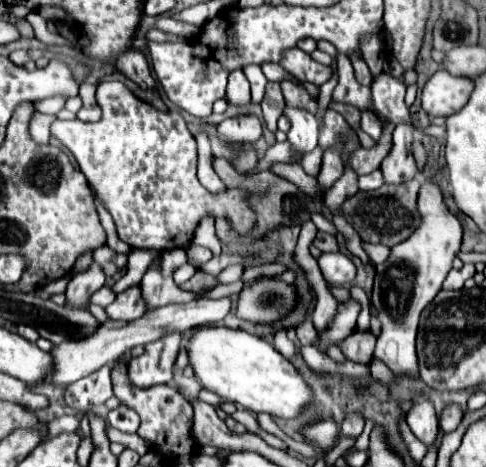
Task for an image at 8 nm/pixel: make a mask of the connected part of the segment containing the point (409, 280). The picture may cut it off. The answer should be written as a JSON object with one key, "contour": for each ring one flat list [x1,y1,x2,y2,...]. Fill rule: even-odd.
{"contour":[[433,178,423,180,417,196,417,208,421,214,419,228,407,240,395,244,383,264,375,266,375,284,371,296,383,324,383,332,377,338,375,358,383,360,393,374,413,380,419,378,416,352,419,314,441,290,441,284,451,270,453,258,459,254,463,242,463,228,459,220,451,212,447,212,441,188]]}

